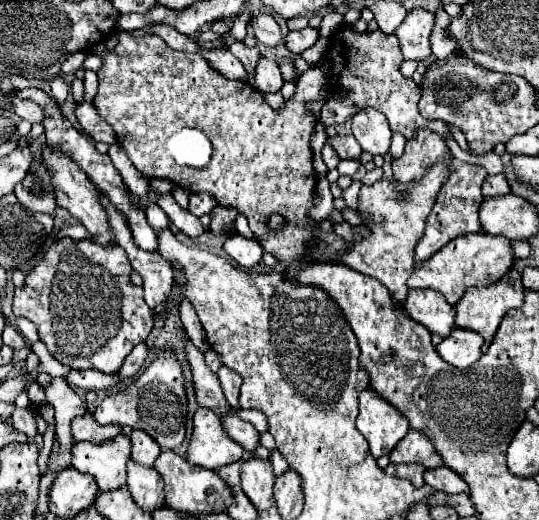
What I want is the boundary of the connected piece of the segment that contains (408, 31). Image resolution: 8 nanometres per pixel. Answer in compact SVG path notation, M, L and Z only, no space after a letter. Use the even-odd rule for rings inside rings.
M412 9L402 25L394 31L400 39L400 49L404 59L422 61L426 59L430 51L430 33L434 27L434 15L424 9Z

